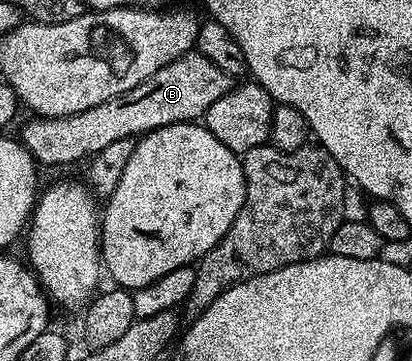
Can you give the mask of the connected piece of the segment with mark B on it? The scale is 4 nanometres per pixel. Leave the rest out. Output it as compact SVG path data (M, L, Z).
M198 52L186 53L168 63L168 67L160 67L156 75L132 87L132 91L108 99L88 111L67 117L30 119L34 121L28 122L20 134L22 144L39 166L70 165L73 161L85 162L97 157L104 147L116 143L116 139L137 138L165 125L194 123L205 118L208 107L212 107L220 95L228 95L232 80L212 58Z

